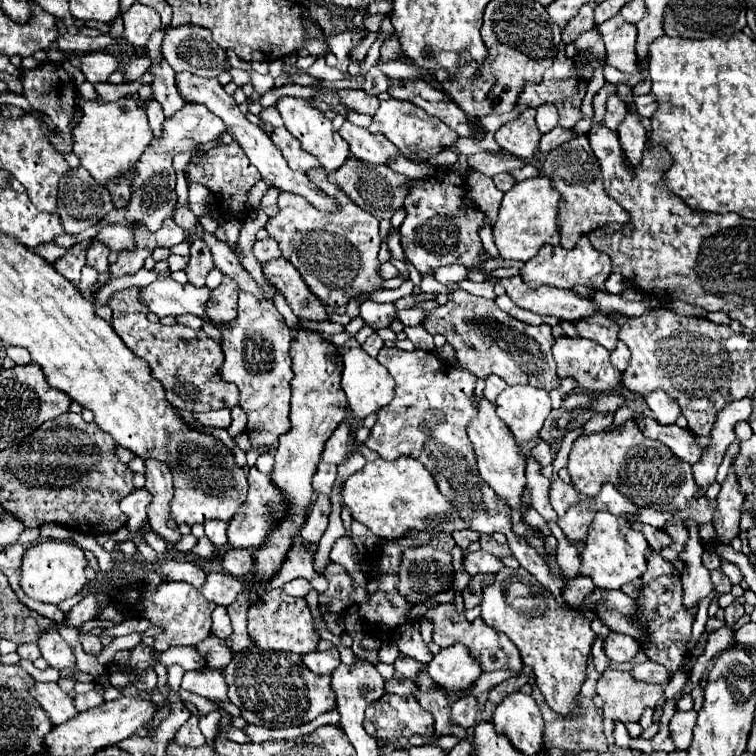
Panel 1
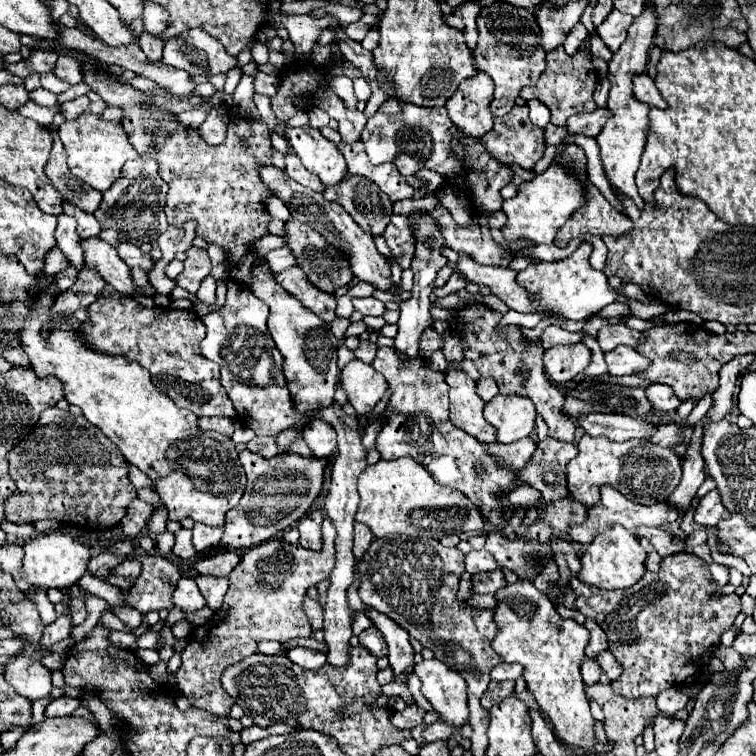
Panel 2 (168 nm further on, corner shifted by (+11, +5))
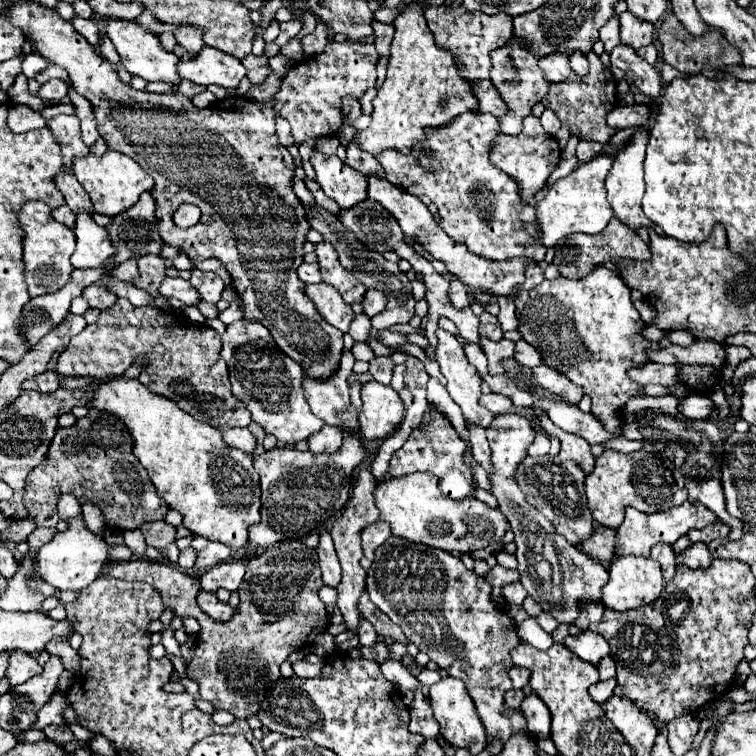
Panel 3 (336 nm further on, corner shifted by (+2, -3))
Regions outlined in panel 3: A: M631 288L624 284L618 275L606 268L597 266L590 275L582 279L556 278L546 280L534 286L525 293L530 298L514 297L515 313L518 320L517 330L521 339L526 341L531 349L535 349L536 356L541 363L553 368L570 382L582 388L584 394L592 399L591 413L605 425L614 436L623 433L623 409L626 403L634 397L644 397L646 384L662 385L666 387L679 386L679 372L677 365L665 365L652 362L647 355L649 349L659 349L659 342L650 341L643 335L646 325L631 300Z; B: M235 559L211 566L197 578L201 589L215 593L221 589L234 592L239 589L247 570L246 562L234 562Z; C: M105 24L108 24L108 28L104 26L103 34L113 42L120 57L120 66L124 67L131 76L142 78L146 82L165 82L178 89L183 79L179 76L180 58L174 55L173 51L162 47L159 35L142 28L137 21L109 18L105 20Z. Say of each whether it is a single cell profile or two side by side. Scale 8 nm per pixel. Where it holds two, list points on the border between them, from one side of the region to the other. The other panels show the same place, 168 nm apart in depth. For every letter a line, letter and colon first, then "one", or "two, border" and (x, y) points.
A: two, border (651, 361), (633, 367), (628, 372), (643, 386)
B: one
C: one

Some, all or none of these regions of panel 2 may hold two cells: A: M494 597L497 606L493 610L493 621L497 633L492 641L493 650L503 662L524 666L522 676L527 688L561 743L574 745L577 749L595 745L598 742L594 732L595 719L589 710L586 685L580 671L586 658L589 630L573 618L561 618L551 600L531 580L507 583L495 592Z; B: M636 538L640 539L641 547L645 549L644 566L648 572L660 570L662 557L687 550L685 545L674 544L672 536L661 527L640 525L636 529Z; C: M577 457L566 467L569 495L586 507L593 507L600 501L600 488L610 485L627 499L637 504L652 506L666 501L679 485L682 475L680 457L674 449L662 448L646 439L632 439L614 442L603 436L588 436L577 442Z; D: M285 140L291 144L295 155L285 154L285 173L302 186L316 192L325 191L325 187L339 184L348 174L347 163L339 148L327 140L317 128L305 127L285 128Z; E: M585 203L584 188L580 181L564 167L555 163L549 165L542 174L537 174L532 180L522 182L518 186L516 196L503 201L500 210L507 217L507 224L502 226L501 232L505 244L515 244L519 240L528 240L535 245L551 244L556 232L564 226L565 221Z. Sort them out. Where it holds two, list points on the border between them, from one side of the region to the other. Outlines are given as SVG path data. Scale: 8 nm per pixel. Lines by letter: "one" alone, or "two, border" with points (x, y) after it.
A: one
B: two, border (639, 538), (644, 537), (662, 556)
C: one
D: two, border (295, 154), (310, 171), (325, 186)
E: one

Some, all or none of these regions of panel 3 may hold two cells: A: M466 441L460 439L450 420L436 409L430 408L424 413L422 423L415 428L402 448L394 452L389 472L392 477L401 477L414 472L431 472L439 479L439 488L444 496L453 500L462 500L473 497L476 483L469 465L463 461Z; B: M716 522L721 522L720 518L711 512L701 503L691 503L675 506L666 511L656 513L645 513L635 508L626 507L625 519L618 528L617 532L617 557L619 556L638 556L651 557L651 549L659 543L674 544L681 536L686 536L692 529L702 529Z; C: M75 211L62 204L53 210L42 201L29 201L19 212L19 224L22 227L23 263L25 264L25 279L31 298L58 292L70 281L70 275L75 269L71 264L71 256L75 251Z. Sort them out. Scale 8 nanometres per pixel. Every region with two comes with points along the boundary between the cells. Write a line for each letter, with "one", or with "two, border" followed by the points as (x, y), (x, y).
A: one
B: one
C: two, border (51, 210), (50, 214), (56, 220), (72, 229)

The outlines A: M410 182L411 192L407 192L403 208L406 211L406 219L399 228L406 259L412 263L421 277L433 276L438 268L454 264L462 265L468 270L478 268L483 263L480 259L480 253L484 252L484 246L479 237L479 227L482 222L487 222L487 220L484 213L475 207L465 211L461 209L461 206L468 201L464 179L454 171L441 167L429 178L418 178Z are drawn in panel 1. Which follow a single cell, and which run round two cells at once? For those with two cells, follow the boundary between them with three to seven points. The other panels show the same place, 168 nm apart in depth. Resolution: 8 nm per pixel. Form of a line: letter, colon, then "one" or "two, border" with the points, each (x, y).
A: one

